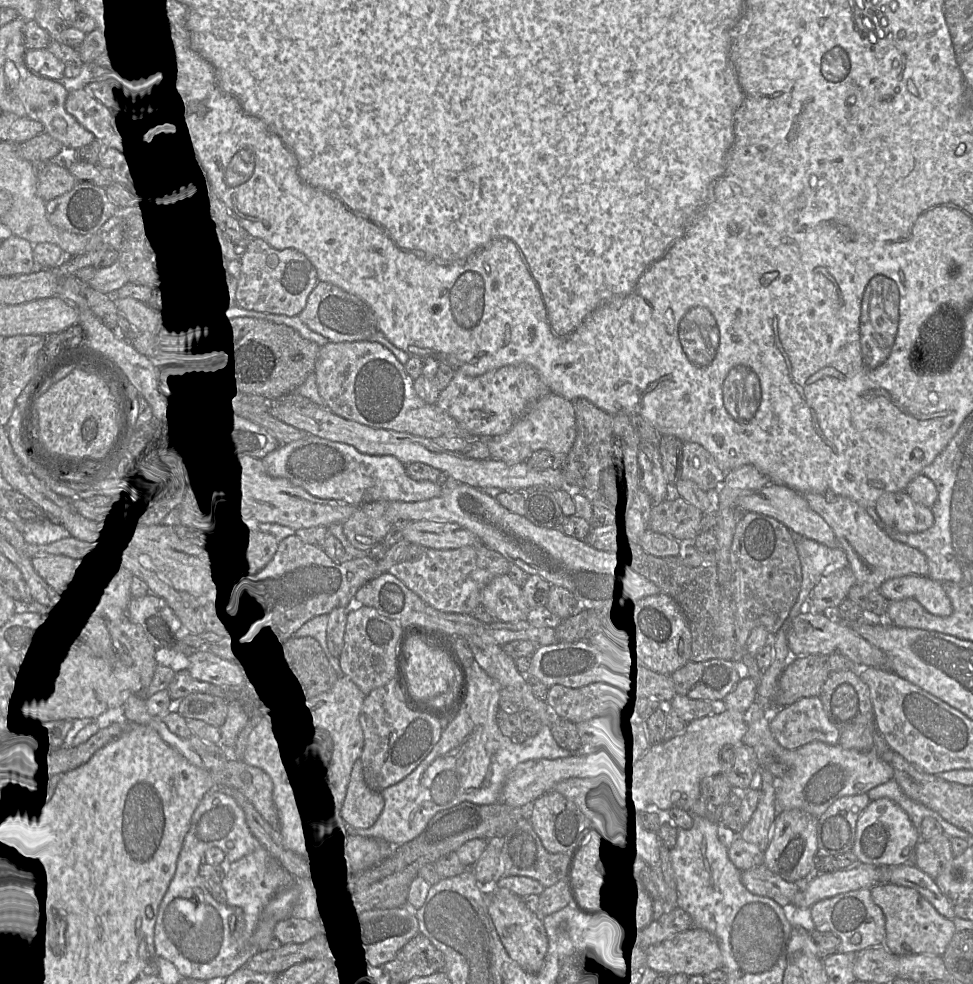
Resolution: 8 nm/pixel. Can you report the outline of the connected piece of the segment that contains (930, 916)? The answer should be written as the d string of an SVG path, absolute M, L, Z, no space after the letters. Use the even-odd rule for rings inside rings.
M877 884L871 889L873 902L881 908L886 921L884 947L896 956L928 955L942 957L955 935L953 920L942 916L916 890L895 884Z

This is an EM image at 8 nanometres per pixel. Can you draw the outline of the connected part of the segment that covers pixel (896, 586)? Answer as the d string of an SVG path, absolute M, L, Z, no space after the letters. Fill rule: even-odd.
M906 575L883 582L879 592L889 601L912 598L935 616L947 617L953 608L949 597L937 581L927 575Z

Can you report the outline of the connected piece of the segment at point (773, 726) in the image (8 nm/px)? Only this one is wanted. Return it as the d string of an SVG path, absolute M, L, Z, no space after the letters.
M818 696L802 698L770 715L770 731L785 749L812 742L839 744L839 730L827 717Z

